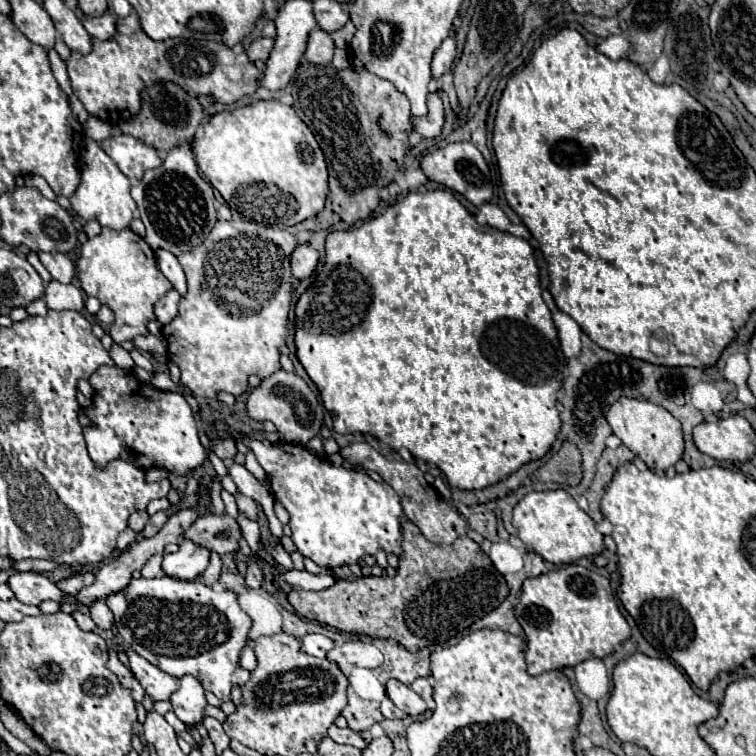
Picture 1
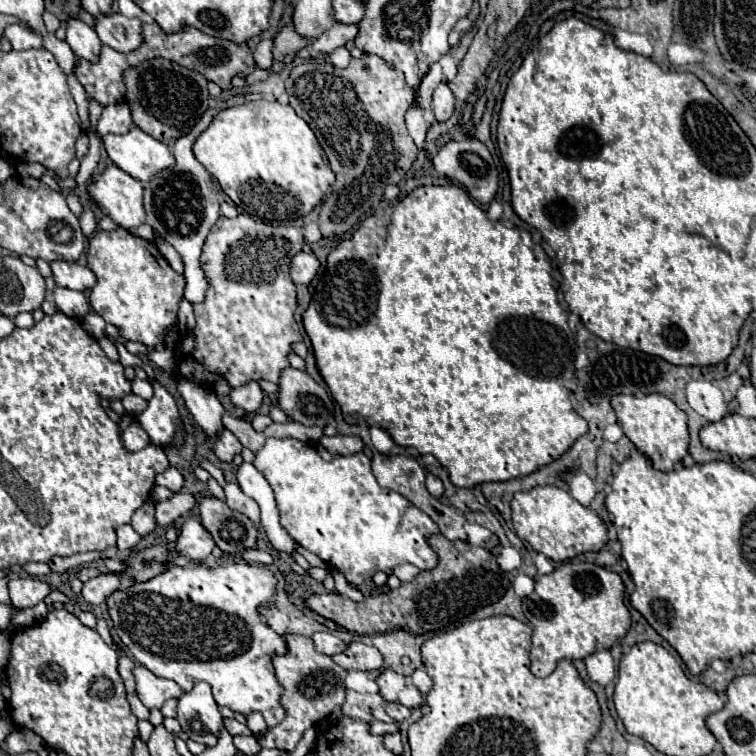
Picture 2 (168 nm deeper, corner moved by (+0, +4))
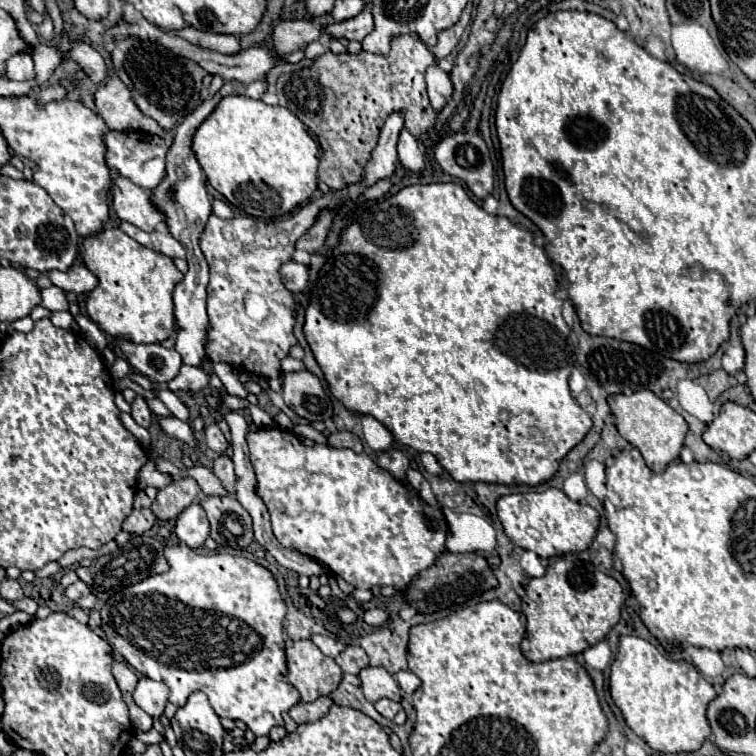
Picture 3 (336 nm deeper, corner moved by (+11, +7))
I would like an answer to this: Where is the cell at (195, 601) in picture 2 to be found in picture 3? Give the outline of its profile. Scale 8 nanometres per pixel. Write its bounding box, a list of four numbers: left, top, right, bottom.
[101,543,299,737]

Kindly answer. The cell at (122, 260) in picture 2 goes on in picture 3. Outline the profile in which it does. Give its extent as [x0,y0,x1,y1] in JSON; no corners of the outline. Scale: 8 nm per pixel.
[79,229,183,343]

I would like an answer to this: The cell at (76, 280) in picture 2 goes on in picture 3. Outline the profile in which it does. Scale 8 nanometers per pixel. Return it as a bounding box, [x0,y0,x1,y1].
[49,265,97,295]

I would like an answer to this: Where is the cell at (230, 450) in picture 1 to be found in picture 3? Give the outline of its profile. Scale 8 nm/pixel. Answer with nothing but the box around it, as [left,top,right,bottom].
[205,423,229,455]

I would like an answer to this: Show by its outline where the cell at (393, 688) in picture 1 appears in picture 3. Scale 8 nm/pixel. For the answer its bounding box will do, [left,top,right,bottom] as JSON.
[359,667,403,703]

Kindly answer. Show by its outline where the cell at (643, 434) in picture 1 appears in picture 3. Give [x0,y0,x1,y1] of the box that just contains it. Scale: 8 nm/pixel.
[609,389,687,471]

